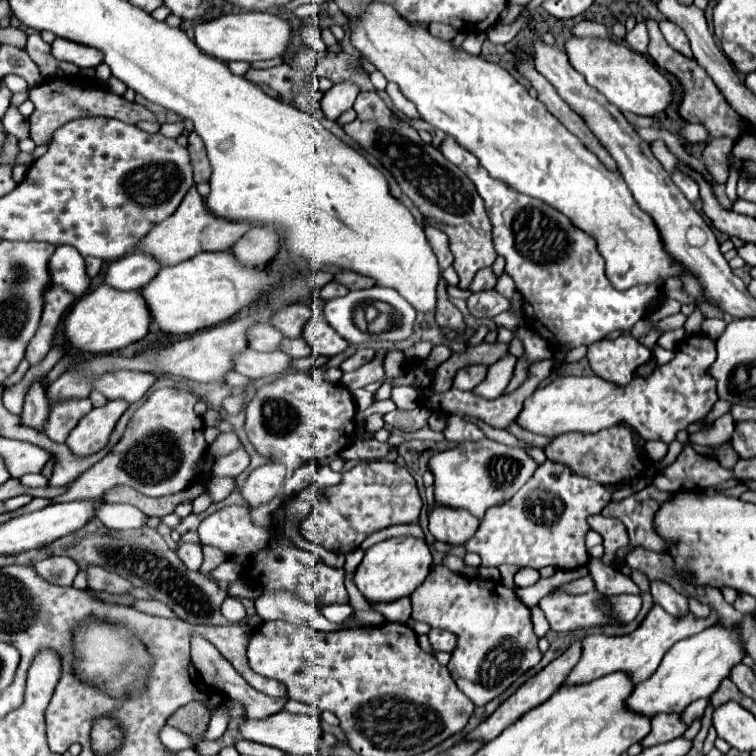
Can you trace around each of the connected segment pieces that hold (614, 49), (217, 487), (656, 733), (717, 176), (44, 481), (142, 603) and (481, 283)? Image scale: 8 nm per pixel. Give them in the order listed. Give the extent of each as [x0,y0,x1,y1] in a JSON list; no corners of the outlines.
[[564,38,674,116],[208,478,234,502],[640,712,688,748],[704,138,734,184],[20,474,48,488],[134,600,178,618],[468,268,496,292]]

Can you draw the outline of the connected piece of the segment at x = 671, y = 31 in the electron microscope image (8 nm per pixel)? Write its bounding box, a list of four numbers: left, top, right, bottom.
[660,22,692,56]

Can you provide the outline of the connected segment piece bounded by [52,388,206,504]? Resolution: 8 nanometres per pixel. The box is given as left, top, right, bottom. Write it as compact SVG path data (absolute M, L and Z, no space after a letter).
M162 388L156 390L144 404L138 408L126 426L124 436L114 444L114 448L92 468L88 468L80 478L76 478L62 496L56 496L52 502L72 502L72 500L102 500L104 492L112 486L124 484L144 496L160 498L176 494L195 483L196 465L206 452L204 440L204 420L194 412L198 396L188 390Z

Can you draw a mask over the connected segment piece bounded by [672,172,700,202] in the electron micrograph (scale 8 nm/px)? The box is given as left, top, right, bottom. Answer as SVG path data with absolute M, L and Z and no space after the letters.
M674 172L674 174L672 174L672 180L674 180L674 184L684 192L684 196L686 196L690 202L696 202L696 200L700 198L700 194L698 194L698 184L696 184L688 174Z

